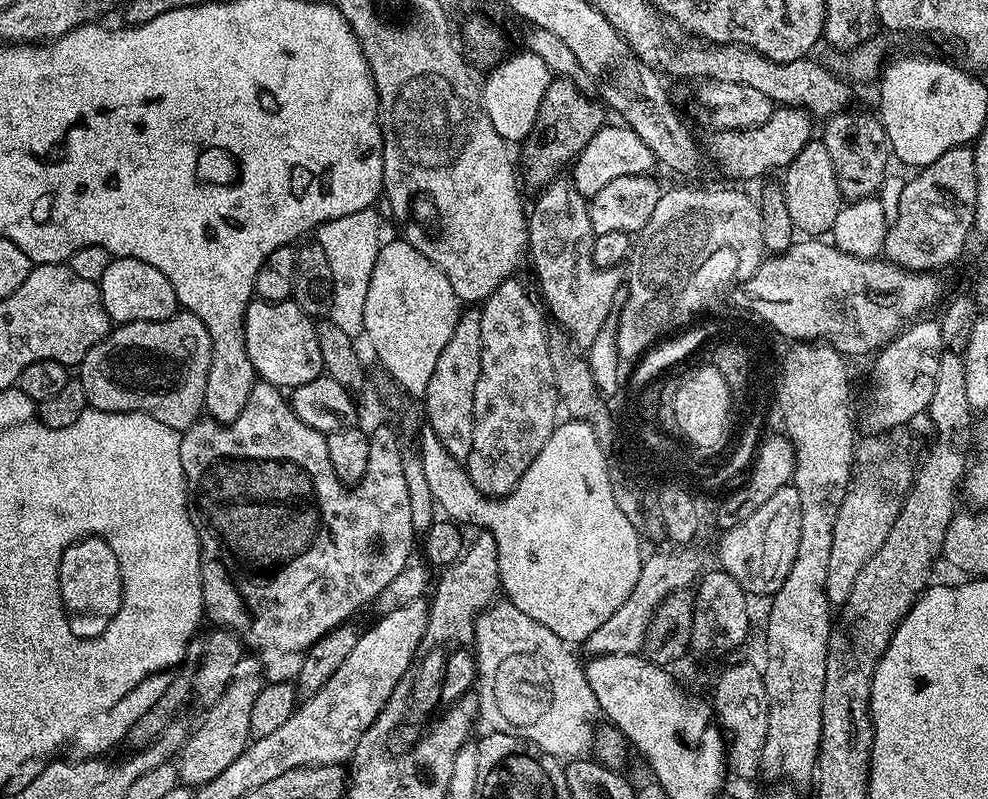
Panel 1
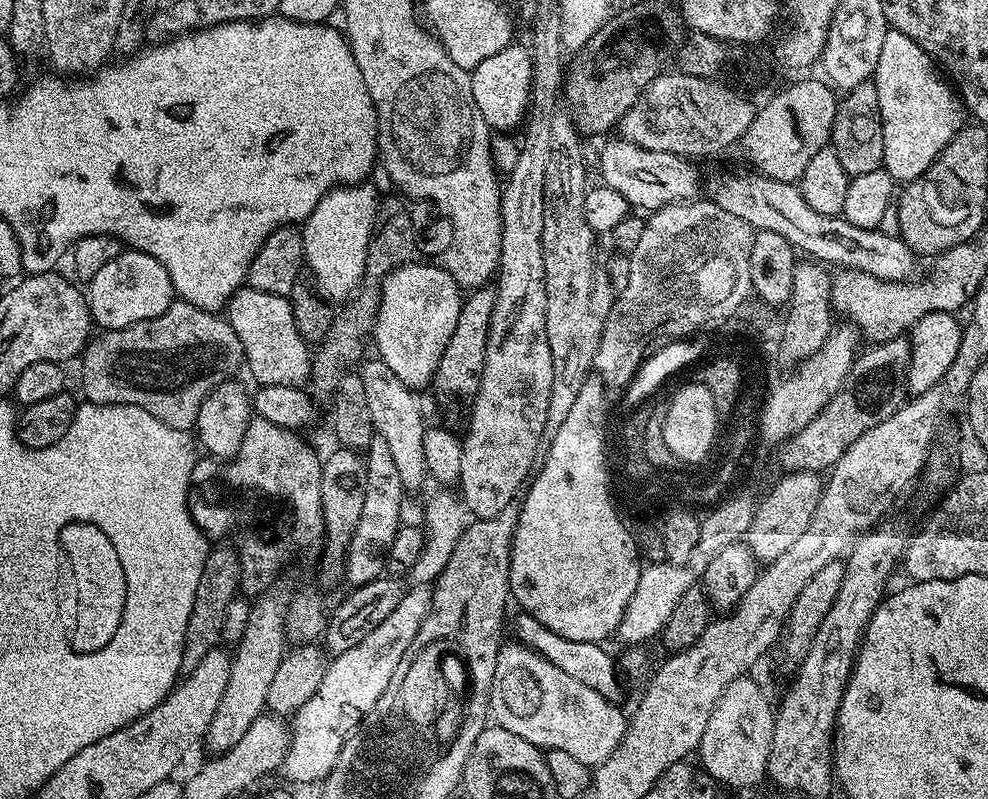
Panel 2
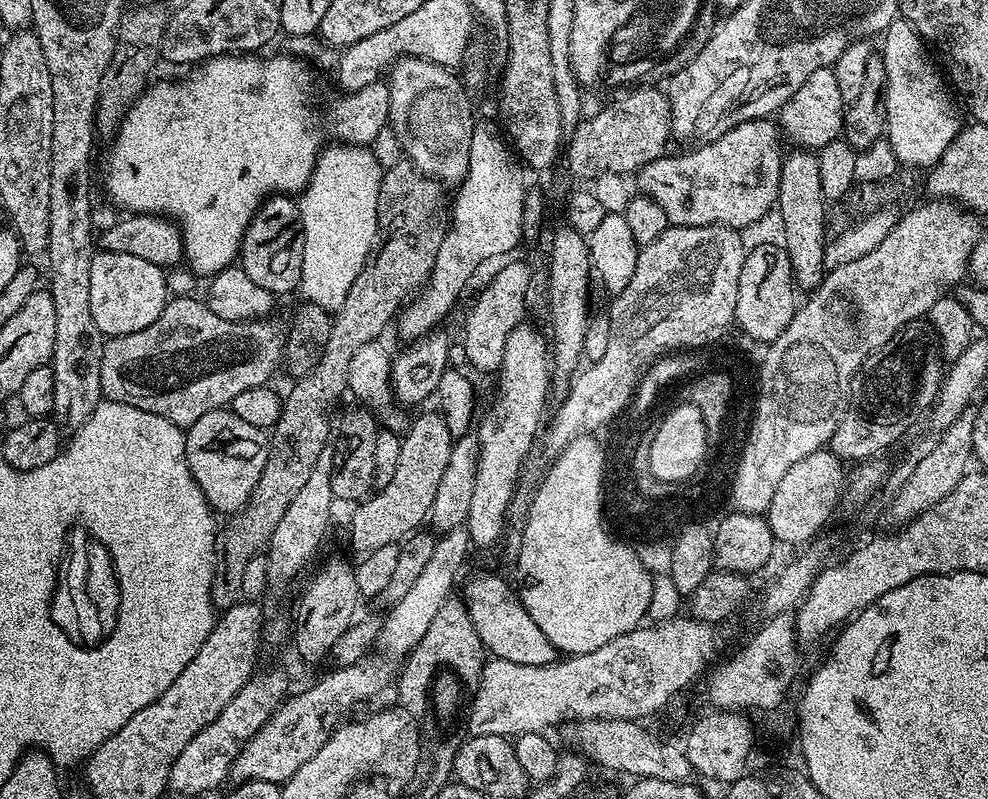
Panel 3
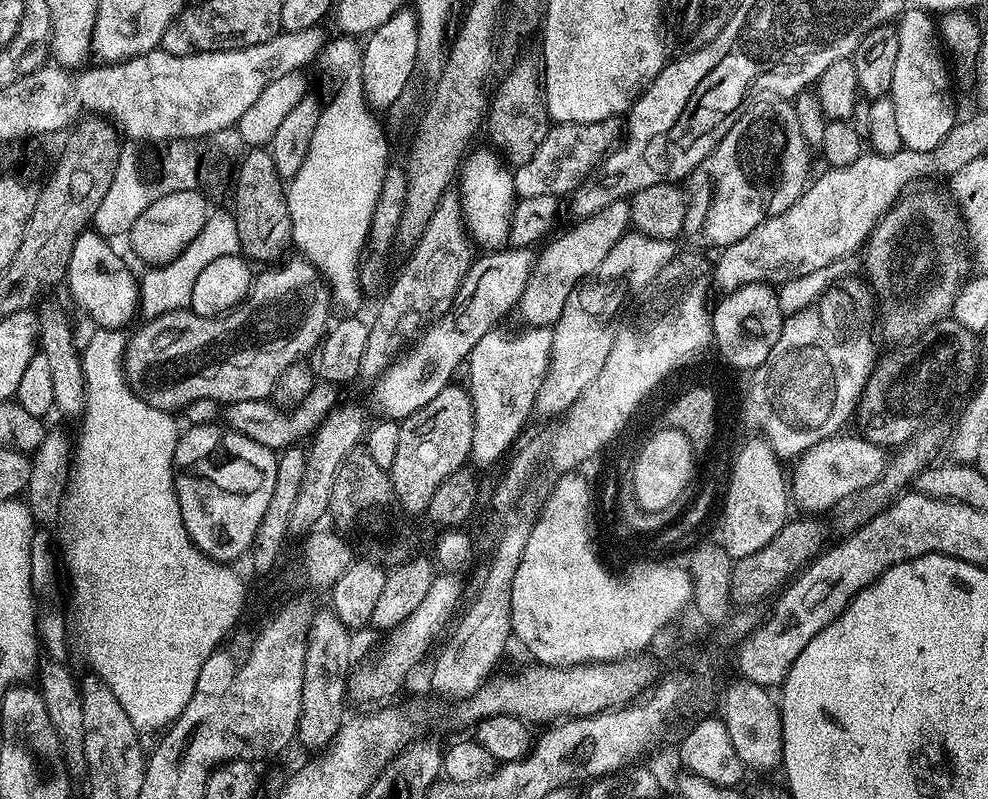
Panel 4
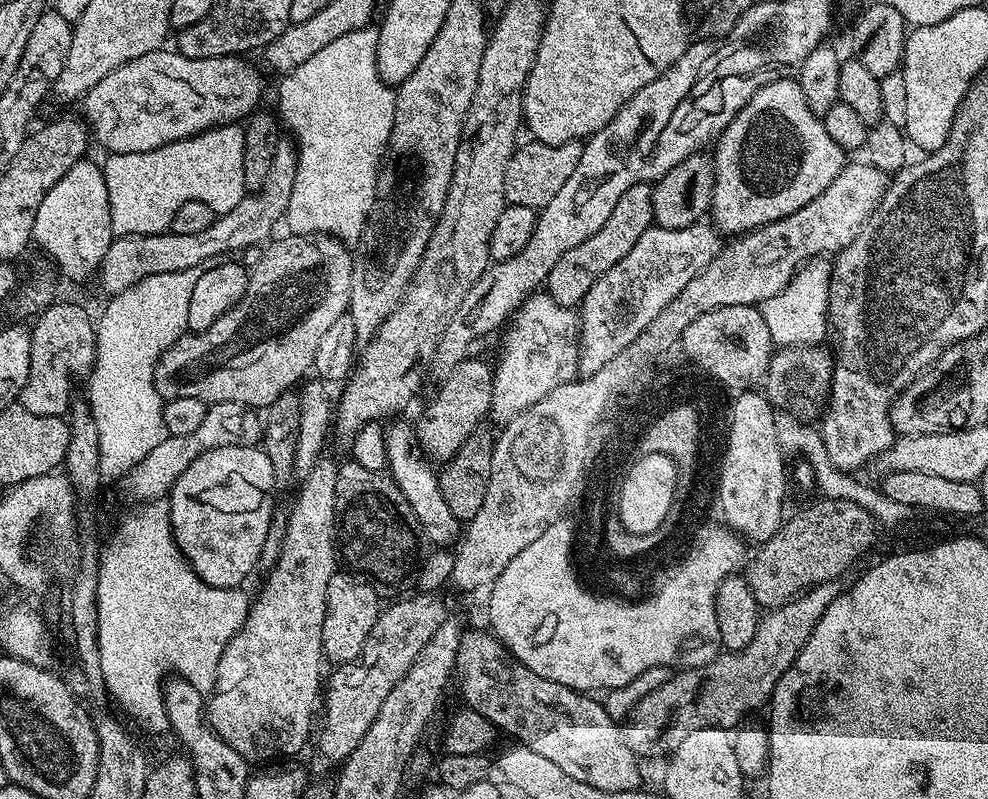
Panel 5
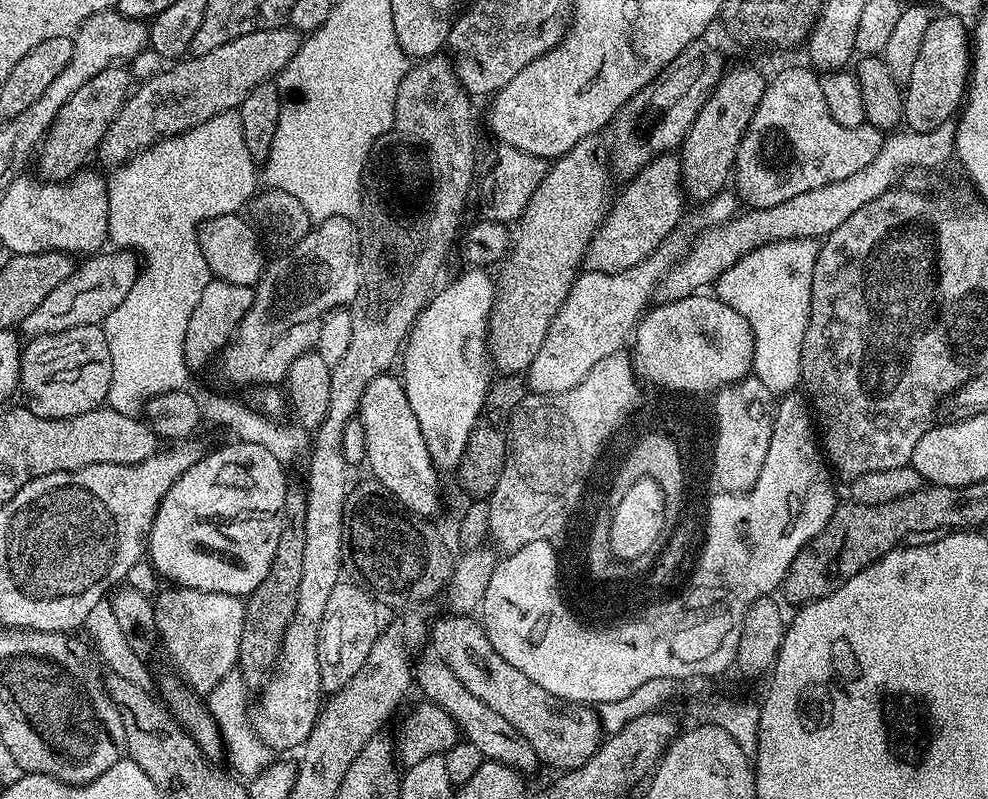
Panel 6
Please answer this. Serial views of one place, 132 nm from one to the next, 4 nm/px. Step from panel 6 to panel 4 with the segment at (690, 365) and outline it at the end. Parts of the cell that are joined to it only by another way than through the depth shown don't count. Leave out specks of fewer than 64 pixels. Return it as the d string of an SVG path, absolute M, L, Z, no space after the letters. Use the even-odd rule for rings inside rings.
M748 283L720 299L712 312L715 347L719 348L721 359L744 364L753 371L769 357L785 322L786 314L781 310L779 293L768 283Z

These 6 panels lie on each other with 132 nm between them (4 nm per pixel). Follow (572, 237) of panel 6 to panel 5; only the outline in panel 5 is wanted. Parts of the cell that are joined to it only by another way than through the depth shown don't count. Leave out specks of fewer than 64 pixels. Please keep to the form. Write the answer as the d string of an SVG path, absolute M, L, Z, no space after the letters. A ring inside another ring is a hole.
M465 358L459 364L454 365L447 373L444 385L440 388L440 393L429 404L428 409L420 416L420 421L415 421L416 440L424 450L424 455L433 461L447 462L452 459L452 455L460 449L470 438L470 434L485 423L484 415L487 417L492 411L492 373L494 371L491 363L484 360L472 360Z

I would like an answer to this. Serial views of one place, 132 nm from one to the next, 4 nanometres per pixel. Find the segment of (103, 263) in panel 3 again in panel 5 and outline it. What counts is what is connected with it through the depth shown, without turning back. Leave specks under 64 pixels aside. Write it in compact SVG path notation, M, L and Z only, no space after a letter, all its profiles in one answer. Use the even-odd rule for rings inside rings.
M85 158L62 174L46 198L42 198L42 206L38 206L32 239L35 247L40 247L53 260L51 263L57 269L60 267L70 279L92 280L97 275L103 256L114 239L110 194L106 190L104 170L99 163Z

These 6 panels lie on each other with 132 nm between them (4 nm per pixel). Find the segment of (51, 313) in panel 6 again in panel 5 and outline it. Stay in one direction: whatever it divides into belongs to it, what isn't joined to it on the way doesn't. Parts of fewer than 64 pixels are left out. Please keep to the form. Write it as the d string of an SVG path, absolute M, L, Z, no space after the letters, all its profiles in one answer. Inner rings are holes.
M282 138L275 146L270 174L259 190L246 194L237 206L225 209L204 230L191 234L178 234L175 230L169 230L158 235L116 236L103 256L96 275L97 282L100 282L106 295L113 296L136 285L142 278L200 268L205 263L217 259L218 254L224 256L232 254L234 250L242 252L257 247L256 244L262 241L265 243L273 235L271 232L278 220L280 222L286 215L294 190L298 156L299 149L295 141Z

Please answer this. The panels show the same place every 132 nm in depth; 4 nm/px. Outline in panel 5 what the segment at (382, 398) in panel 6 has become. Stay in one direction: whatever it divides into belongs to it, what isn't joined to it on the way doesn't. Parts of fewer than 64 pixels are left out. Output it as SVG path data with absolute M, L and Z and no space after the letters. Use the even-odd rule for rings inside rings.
M388 424L386 428L386 450L388 451L388 467L392 481L406 494L406 502L414 510L418 522L422 522L422 530L426 530L428 543L432 546L452 546L461 539L462 522L446 506L446 498L442 496L440 478L437 469L432 469L429 457L416 440L416 430L409 424Z

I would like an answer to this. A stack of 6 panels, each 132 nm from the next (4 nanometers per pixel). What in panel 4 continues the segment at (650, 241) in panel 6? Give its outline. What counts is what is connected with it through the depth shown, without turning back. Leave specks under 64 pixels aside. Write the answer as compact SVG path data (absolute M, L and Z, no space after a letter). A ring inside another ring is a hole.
M627 199L615 200L599 212L577 219L576 228L569 232L561 231L555 238L549 239L539 249L528 274L526 288L518 303L518 313L533 328L546 328L555 324L562 314L562 306L566 306L566 298L576 289L577 284L590 275L598 266L602 266L602 258L614 250L614 246L624 237L630 228L630 206Z

